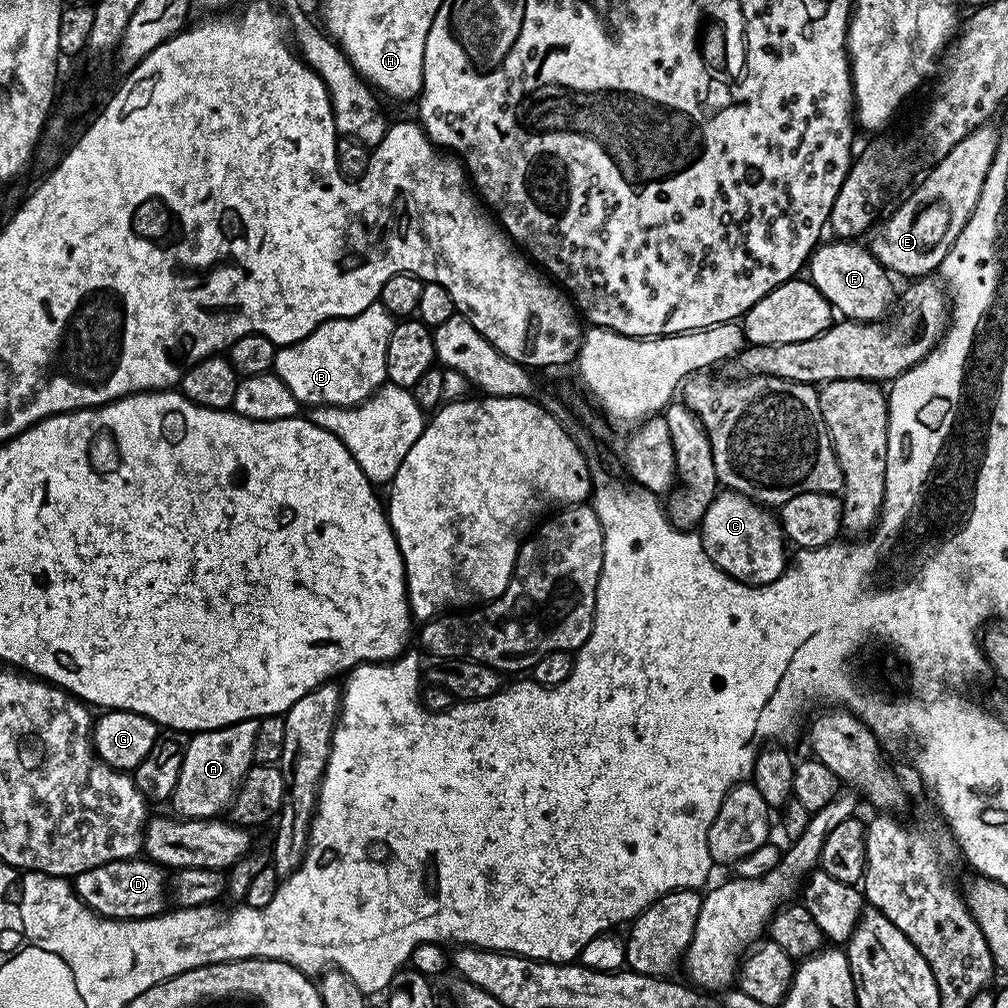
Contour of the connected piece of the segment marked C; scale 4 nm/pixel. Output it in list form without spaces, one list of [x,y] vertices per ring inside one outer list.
[[[717,491],[702,518],[698,535],[706,554],[728,576],[743,584],[769,584],[784,573],[786,537],[780,521],[767,507],[737,492]]]

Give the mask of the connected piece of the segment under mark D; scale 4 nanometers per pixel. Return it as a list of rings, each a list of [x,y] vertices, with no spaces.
[[[147,858],[115,860],[74,877],[74,887],[80,900],[106,920],[145,920],[165,911],[170,900],[170,880],[165,869]]]

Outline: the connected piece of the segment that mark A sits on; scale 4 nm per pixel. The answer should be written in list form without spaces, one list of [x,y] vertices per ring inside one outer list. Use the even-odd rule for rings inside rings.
[[[260,720],[234,722],[225,728],[197,732],[189,739],[186,754],[182,758],[182,774],[178,774],[178,786],[170,797],[171,811],[185,820],[210,820],[221,815],[229,807],[236,791],[254,767],[255,738]]]

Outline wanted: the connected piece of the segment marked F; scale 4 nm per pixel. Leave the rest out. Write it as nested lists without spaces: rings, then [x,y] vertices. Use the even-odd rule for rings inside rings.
[[[829,239],[821,243],[808,258],[807,279],[831,302],[833,309],[845,320],[882,320],[894,304],[892,280],[887,268],[876,261],[863,243]]]

